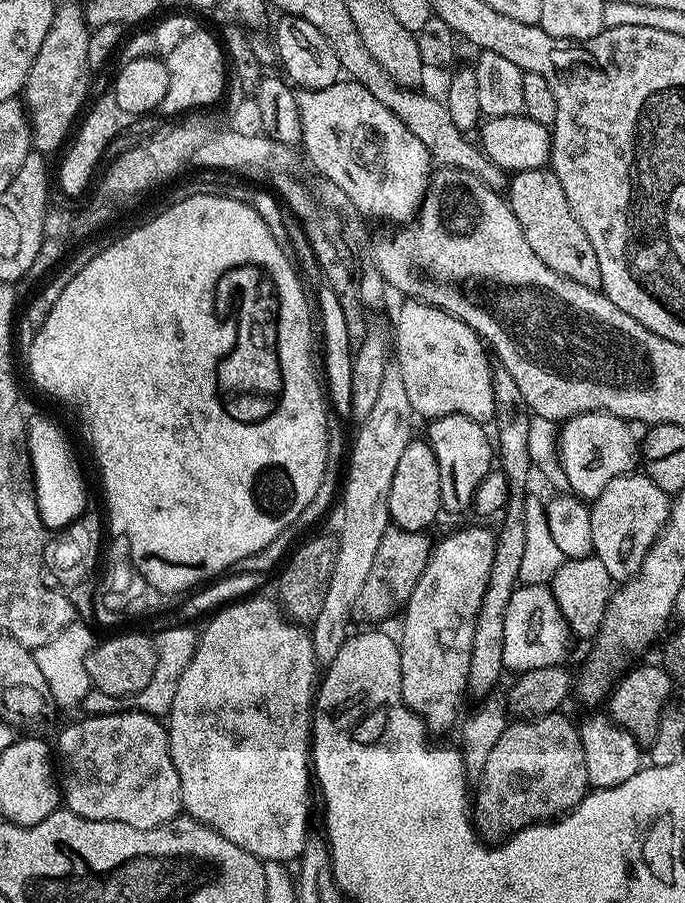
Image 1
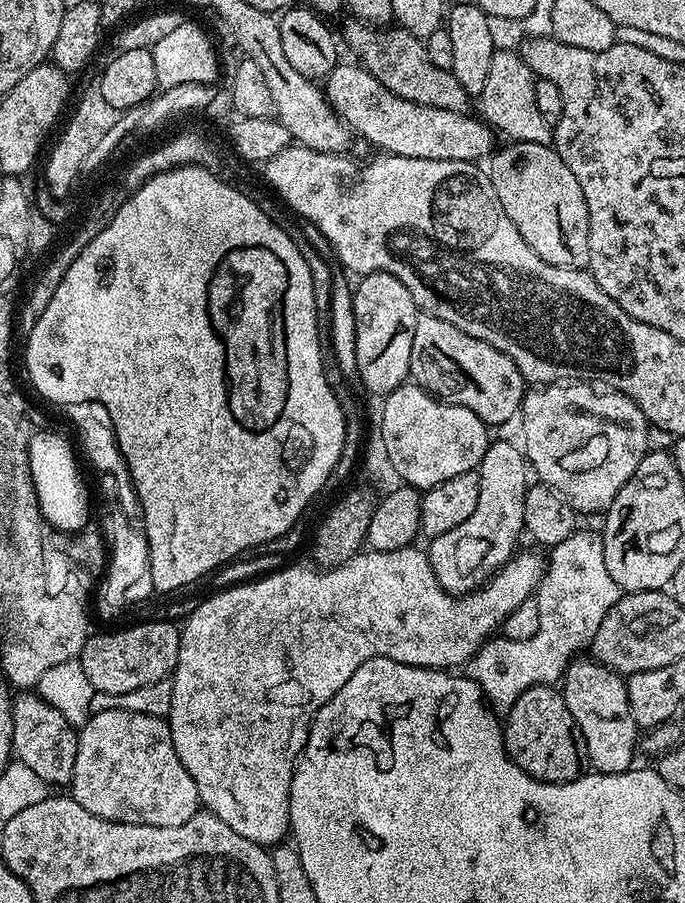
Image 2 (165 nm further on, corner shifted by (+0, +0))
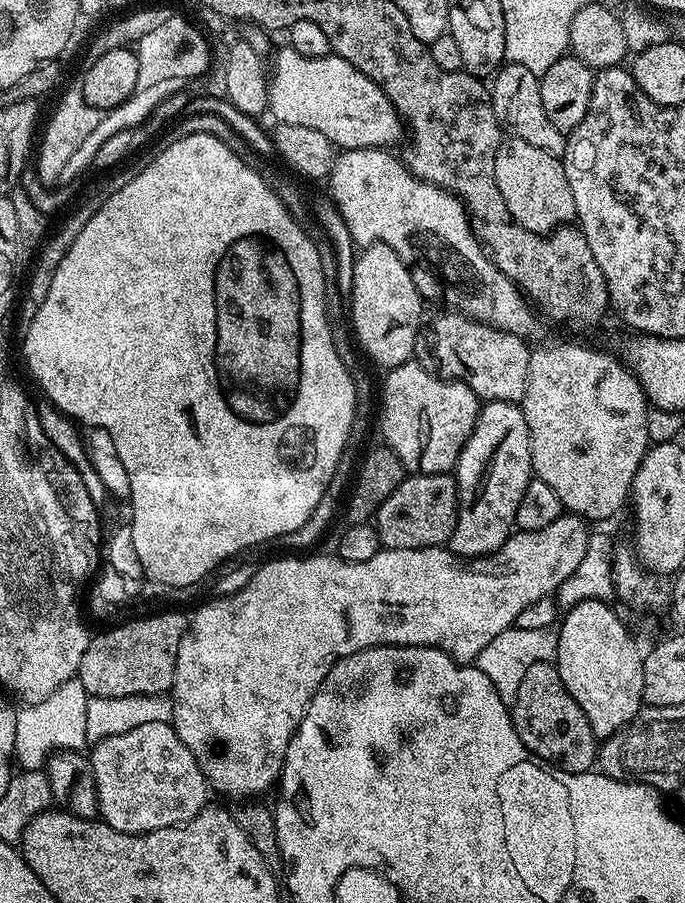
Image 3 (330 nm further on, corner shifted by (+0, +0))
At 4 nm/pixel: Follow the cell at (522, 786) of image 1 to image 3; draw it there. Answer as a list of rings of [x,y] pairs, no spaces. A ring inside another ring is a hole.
[[[536,662],[522,677],[517,698],[510,705],[512,725],[525,748],[537,760],[564,772],[585,773],[597,763],[598,738],[592,733],[582,706],[564,688],[555,663]]]

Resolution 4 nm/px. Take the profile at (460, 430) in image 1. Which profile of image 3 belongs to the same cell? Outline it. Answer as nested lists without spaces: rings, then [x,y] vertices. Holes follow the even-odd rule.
[[[416,363],[400,364],[385,375],[384,409],[378,412],[378,428],[380,424],[383,443],[398,454],[409,473],[451,473],[474,430],[482,404],[462,381],[427,372]]]

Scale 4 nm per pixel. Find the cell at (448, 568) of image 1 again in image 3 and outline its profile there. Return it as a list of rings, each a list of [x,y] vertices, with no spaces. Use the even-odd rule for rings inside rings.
[[[489,400],[481,407],[474,430],[456,459],[454,475],[458,511],[451,551],[461,558],[489,556],[512,535],[522,494],[526,494],[526,486],[534,479],[532,439],[519,403]]]

